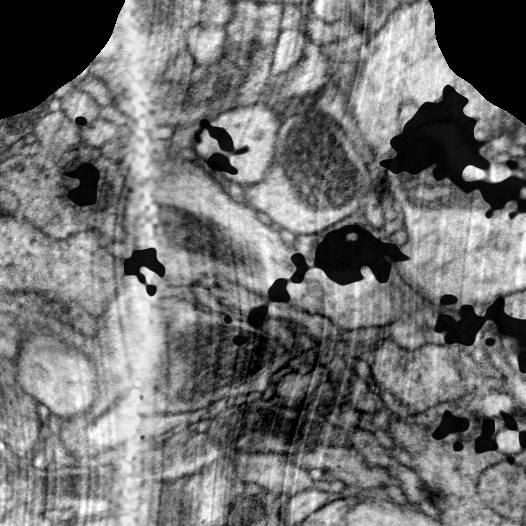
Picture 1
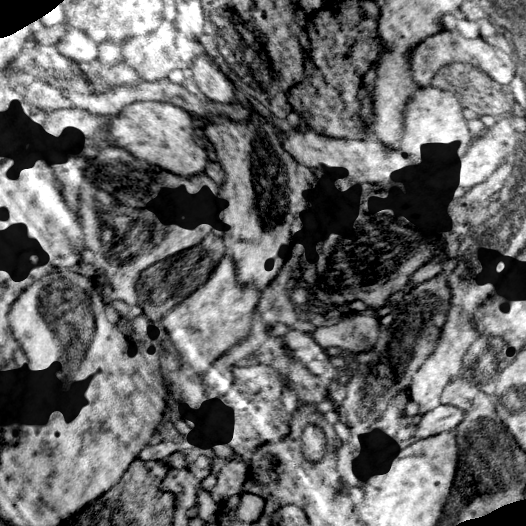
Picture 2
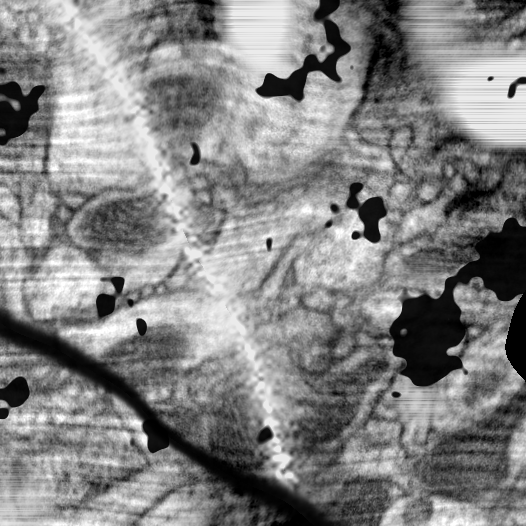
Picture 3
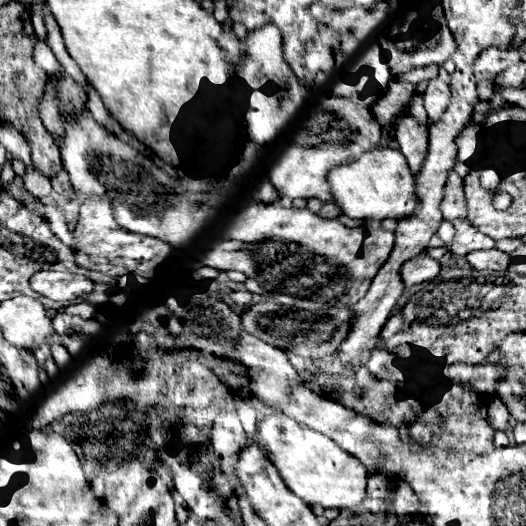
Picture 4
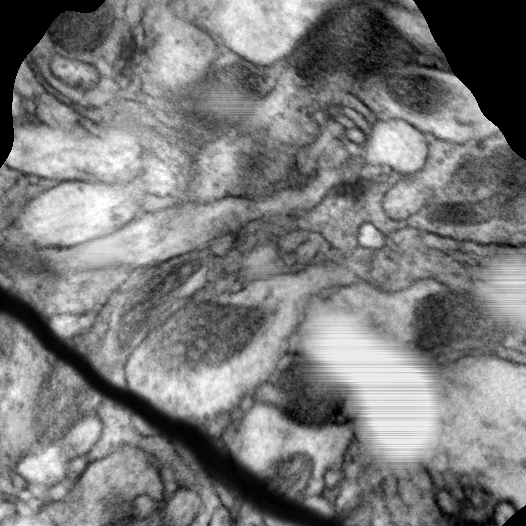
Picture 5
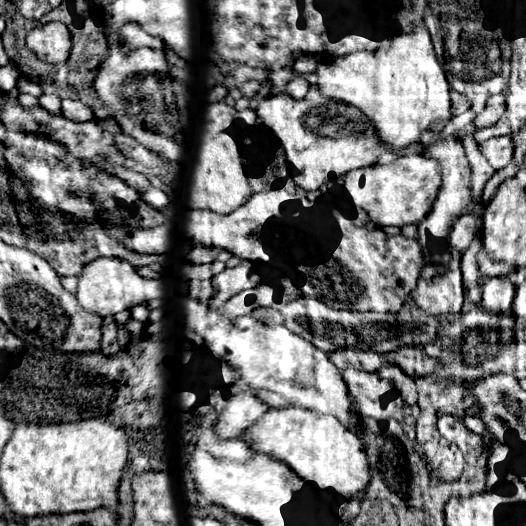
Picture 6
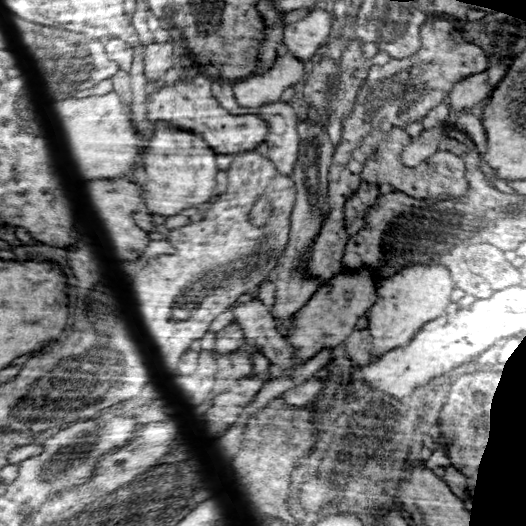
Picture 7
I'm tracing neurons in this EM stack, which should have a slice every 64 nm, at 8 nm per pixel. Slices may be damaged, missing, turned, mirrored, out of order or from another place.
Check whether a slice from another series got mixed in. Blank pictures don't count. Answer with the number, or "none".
none

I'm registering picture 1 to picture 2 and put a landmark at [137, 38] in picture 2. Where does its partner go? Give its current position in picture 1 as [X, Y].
[156, 90]

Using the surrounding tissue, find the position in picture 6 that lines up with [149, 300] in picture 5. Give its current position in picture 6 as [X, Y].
[351, 333]

